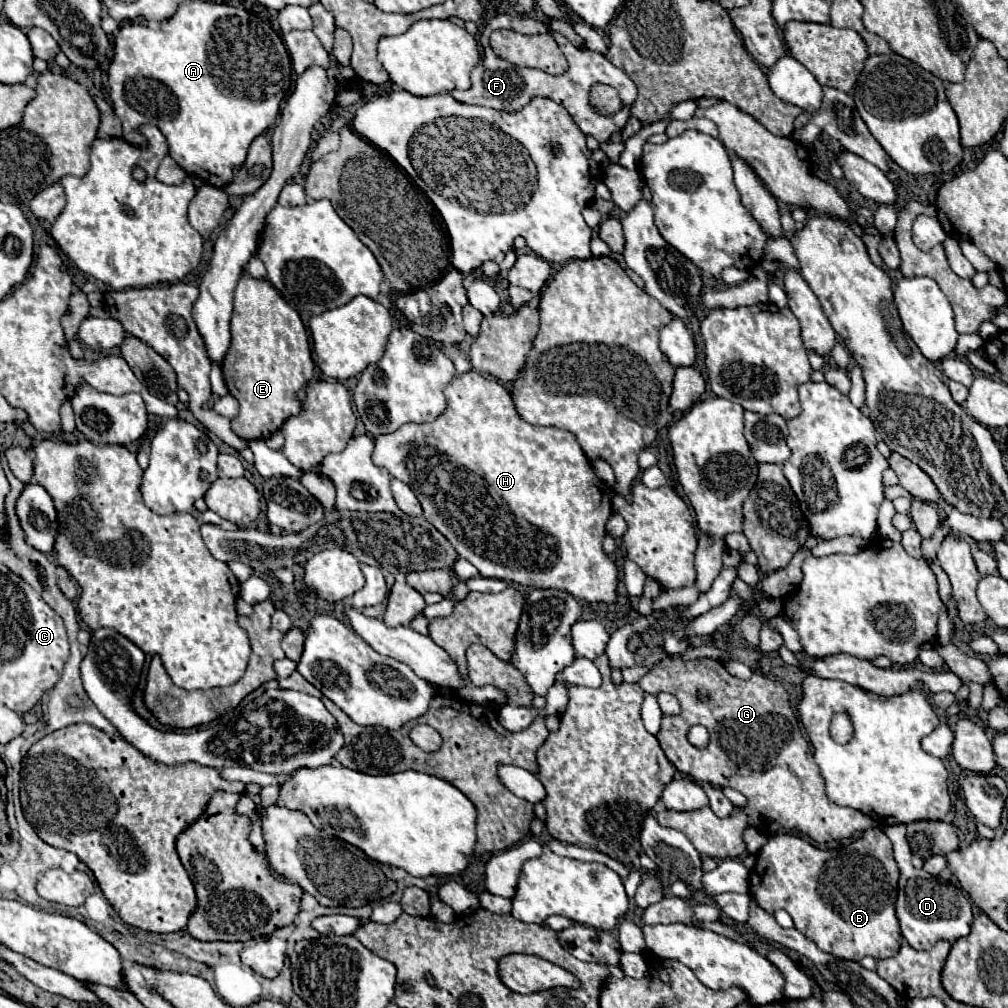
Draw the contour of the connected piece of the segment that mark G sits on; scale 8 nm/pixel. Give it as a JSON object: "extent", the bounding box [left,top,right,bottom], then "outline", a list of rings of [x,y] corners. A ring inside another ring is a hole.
{"extent":[637,657,883,859],"outline":[[[665,657],[659,663],[655,663],[639,681],[637,685],[645,693],[673,693],[679,699],[681,715],[679,717],[663,717],[661,719],[661,733],[657,735],[659,745],[667,759],[687,775],[693,775],[695,781],[711,781],[711,785],[723,785],[733,787],[735,791],[741,791],[747,797],[747,805],[735,807],[733,815],[723,819],[718,818],[710,808],[703,807],[690,812],[676,812],[669,809],[661,809],[657,813],[657,821],[663,827],[677,829],[687,835],[687,839],[693,843],[693,847],[701,855],[709,855],[713,859],[735,859],[739,855],[747,853],[743,832],[747,827],[755,827],[763,831],[765,835],[771,835],[777,829],[797,829],[809,835],[817,843],[833,841],[833,839],[849,839],[853,833],[867,831],[869,827],[883,827],[877,825],[873,819],[863,815],[861,811],[845,809],[835,805],[825,795],[825,783],[821,783],[821,773],[817,771],[817,763],[813,761],[813,753],[809,751],[809,743],[805,741],[799,721],[789,707],[789,693],[783,689],[781,683],[753,673],[751,679],[743,681],[727,673],[721,661],[717,659],[695,659],[695,661],[683,661],[677,657]],[[697,693],[707,693],[709,699],[699,701]],[[691,725],[705,725],[711,733],[711,745],[709,749],[701,751],[689,745],[687,731]]]}

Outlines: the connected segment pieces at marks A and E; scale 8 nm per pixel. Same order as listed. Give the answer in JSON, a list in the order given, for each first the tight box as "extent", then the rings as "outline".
[{"extent":[109,1,291,187],"outline":[[[185,1],[181,3],[181,7],[175,11],[175,15],[171,19],[167,19],[163,25],[152,27],[141,23],[133,23],[126,20],[121,23],[119,35],[115,37],[115,51],[113,51],[113,61],[109,67],[109,85],[111,85],[111,101],[113,101],[113,109],[115,115],[121,119],[123,123],[123,137],[133,141],[133,135],[137,131],[137,127],[151,123],[155,127],[161,129],[161,133],[167,137],[169,141],[169,155],[189,173],[189,175],[197,175],[201,177],[205,183],[213,185],[213,187],[223,187],[231,181],[233,177],[233,169],[241,167],[245,157],[247,157],[247,149],[251,145],[251,141],[265,133],[269,127],[274,126],[276,119],[280,114],[280,105],[285,97],[285,89],[291,85],[291,59],[289,53],[281,41],[281,37],[271,29],[269,21],[259,19],[257,15],[249,13],[245,7],[233,7],[229,3],[203,3],[203,1]]]},{"extent":[221,271,315,439],"outline":[[[243,271],[241,279],[237,283],[237,289],[235,289],[231,335],[233,335],[231,347],[221,363],[229,393],[241,405],[239,415],[231,421],[231,429],[241,439],[267,439],[285,423],[285,419],[289,419],[291,415],[297,415],[301,411],[301,401],[297,399],[297,393],[313,379],[315,363],[311,359],[307,331],[301,323],[299,313],[283,301],[283,297],[277,293],[277,289],[269,281],[255,279]]]}]

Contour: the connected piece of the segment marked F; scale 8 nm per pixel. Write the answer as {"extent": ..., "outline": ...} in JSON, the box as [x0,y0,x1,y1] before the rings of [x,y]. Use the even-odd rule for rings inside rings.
{"extent":[451,15,637,143],"outline":[[[497,15],[493,17],[481,37],[479,37],[481,45],[483,45],[483,59],[481,63],[473,69],[471,73],[471,89],[467,91],[451,91],[451,95],[459,101],[459,103],[467,103],[467,105],[483,105],[483,107],[491,107],[491,109],[499,109],[499,111],[519,111],[521,107],[525,107],[533,97],[549,97],[553,99],[555,103],[563,105],[569,115],[573,117],[573,121],[579,125],[579,129],[585,133],[585,135],[593,135],[599,143],[603,141],[609,141],[611,133],[617,133],[625,127],[627,119],[631,117],[631,105],[635,103],[637,99],[637,87],[635,83],[619,69],[615,67],[605,55],[599,55],[591,49],[577,49],[573,47],[561,33],[549,29],[545,23],[533,19],[533,17],[527,17],[527,15],[521,15],[521,17],[513,17],[513,15]],[[495,29],[509,29],[509,31],[521,31],[523,35],[537,35],[537,33],[547,33],[555,39],[555,43],[559,45],[559,49],[563,51],[569,67],[563,75],[549,75],[541,69],[529,69],[529,67],[517,67],[501,57],[497,57],[489,45],[489,35],[495,31]],[[595,83],[605,83],[605,85],[611,85],[611,87],[619,87],[619,97],[623,99],[623,109],[611,117],[601,117],[593,111],[593,107],[589,105],[589,89],[591,85]]]}

